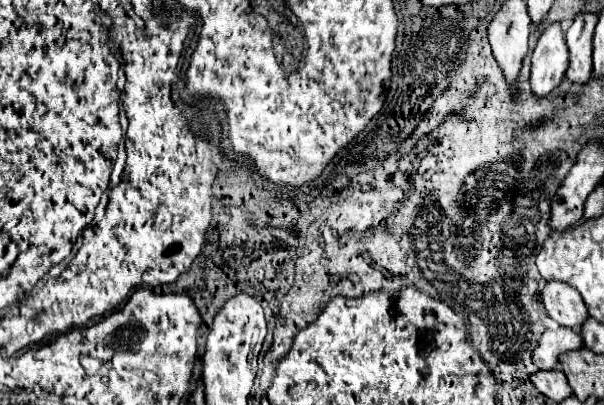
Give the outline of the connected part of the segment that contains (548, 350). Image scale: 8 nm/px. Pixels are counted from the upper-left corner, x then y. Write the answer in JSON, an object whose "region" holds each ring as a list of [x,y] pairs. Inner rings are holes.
{"region":[[[557,328],[557,330],[545,330],[539,338],[539,346],[533,352],[533,362],[539,370],[551,370],[561,368],[559,356],[565,352],[573,352],[577,348],[583,348],[581,334],[571,328]]]}

